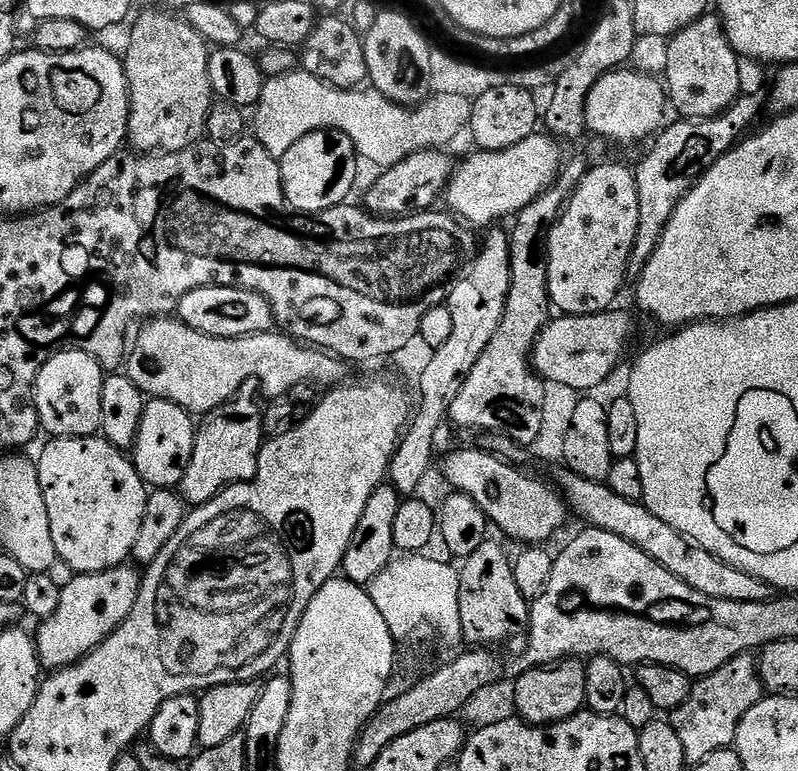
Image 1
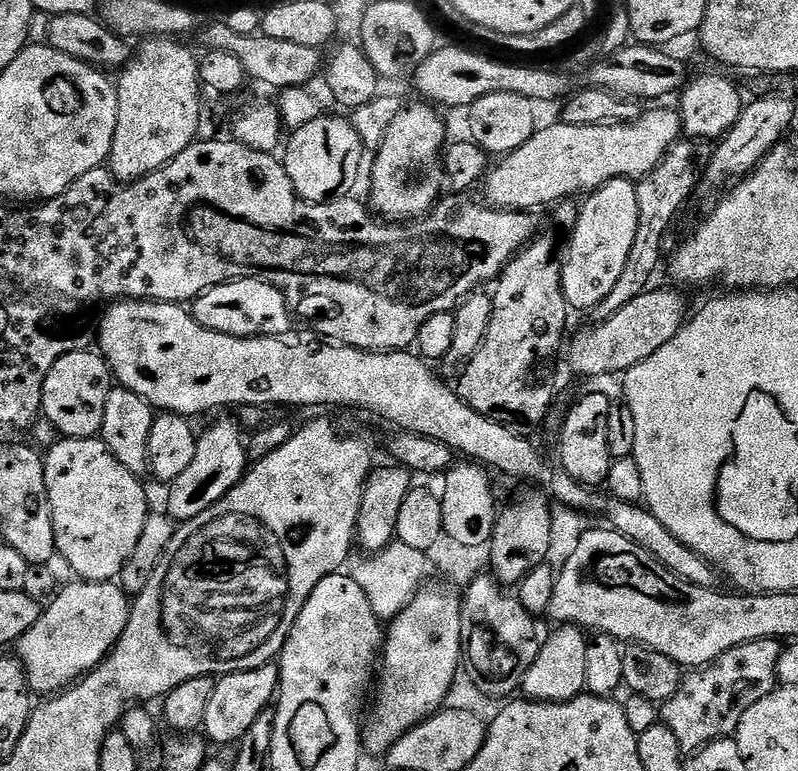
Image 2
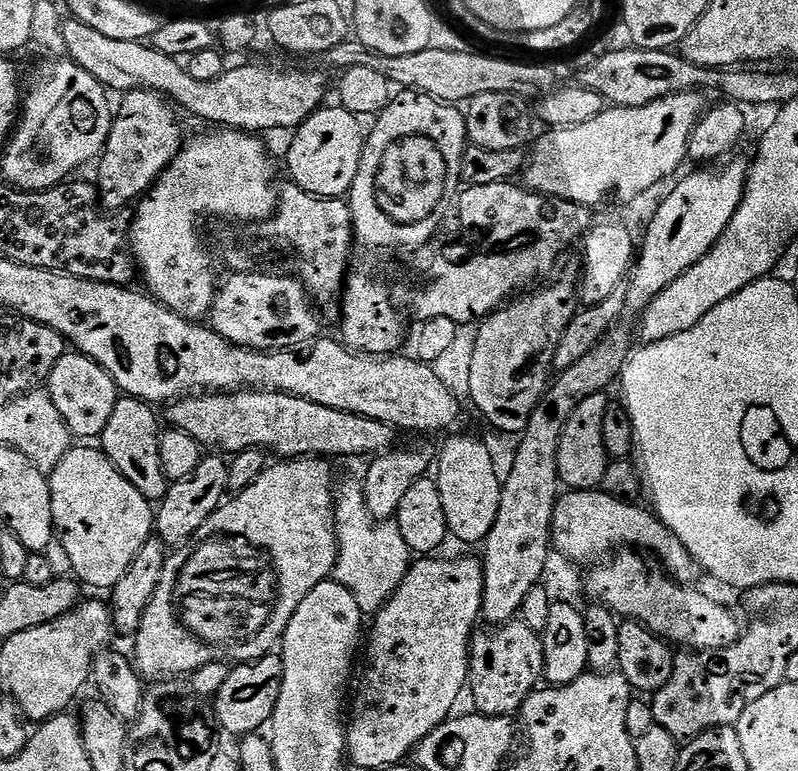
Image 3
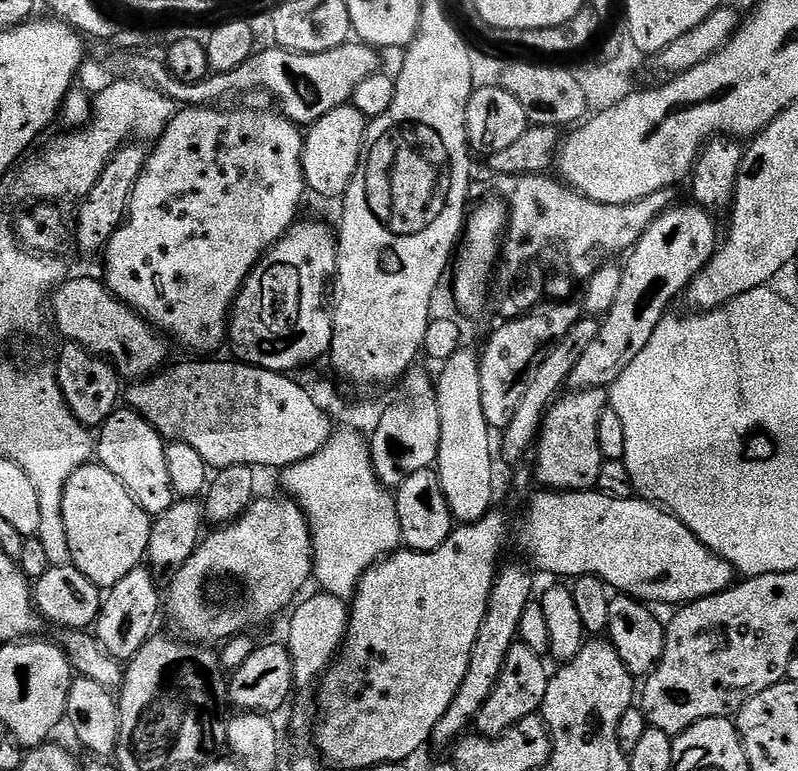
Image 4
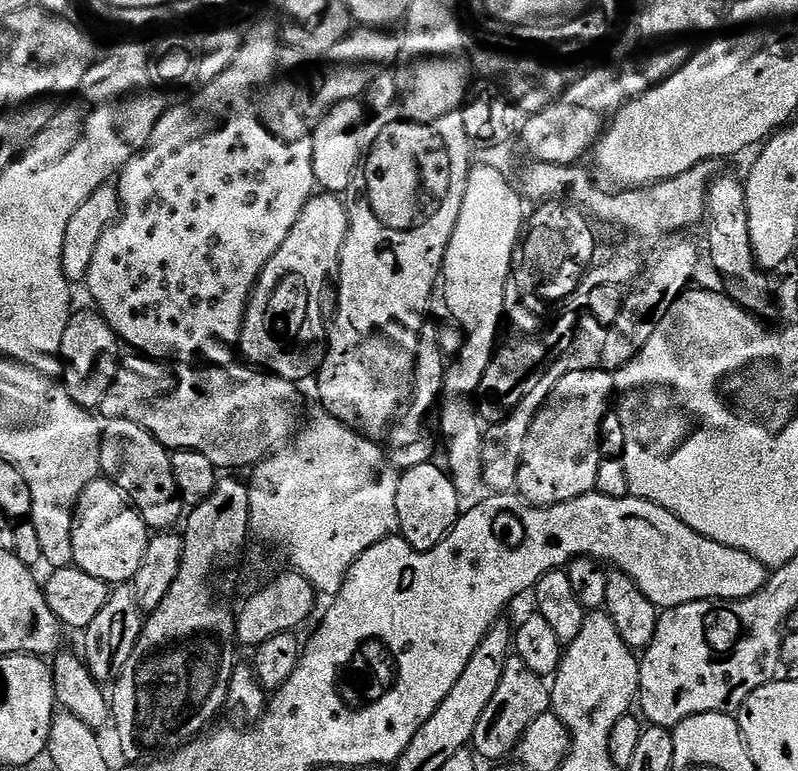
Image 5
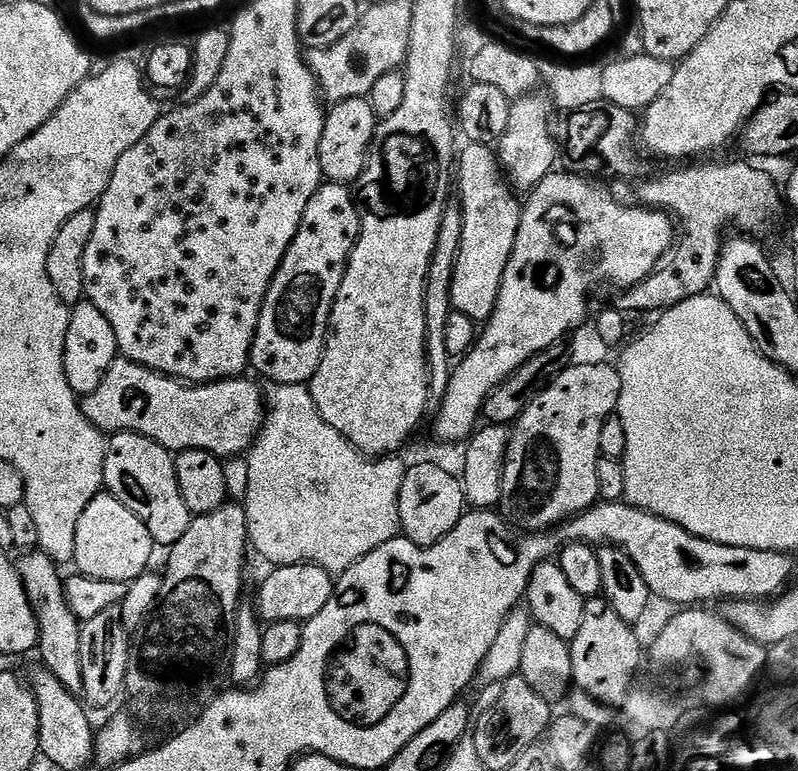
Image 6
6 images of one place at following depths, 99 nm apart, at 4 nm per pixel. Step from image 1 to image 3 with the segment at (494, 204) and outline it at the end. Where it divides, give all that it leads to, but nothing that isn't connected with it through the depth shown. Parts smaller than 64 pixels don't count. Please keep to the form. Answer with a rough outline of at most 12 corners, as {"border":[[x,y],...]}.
{"border":[[699,91],[545,131],[527,187],[638,199],[688,160]]}

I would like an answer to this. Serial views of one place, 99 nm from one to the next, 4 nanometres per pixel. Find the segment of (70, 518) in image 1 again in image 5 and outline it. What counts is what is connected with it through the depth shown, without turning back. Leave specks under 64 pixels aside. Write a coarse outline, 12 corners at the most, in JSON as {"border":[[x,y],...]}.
{"border":[[117,484],[82,490],[72,562],[109,586],[142,566],[148,525]]}

